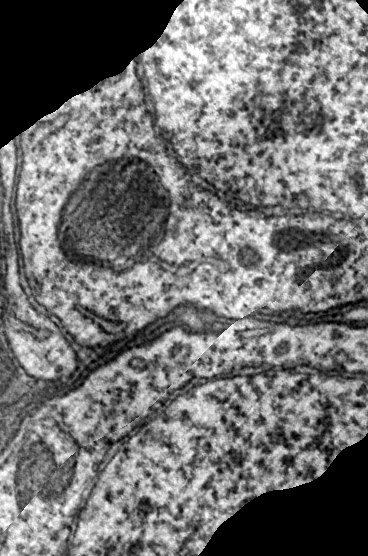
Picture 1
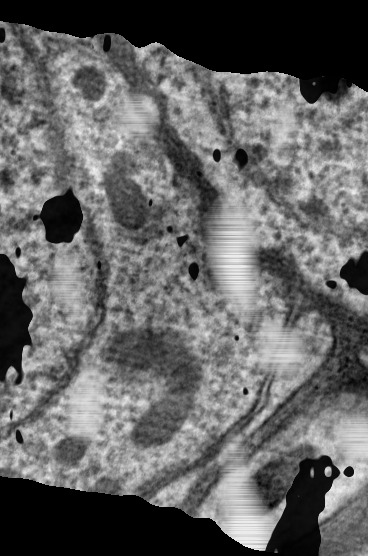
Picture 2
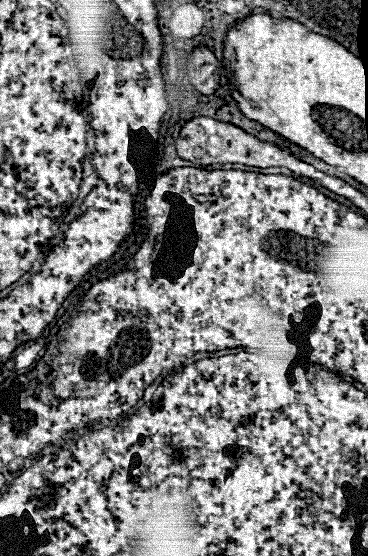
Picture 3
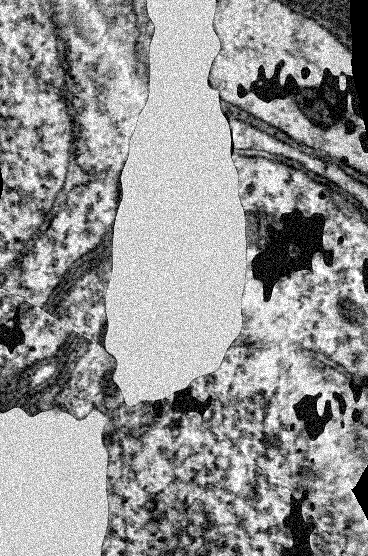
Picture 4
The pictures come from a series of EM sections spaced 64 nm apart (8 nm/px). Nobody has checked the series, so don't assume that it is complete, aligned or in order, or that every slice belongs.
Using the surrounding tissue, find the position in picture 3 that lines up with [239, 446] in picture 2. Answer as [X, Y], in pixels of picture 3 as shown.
[330, 179]

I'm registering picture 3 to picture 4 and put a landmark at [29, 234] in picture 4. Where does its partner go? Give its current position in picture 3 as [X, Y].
[40, 240]

